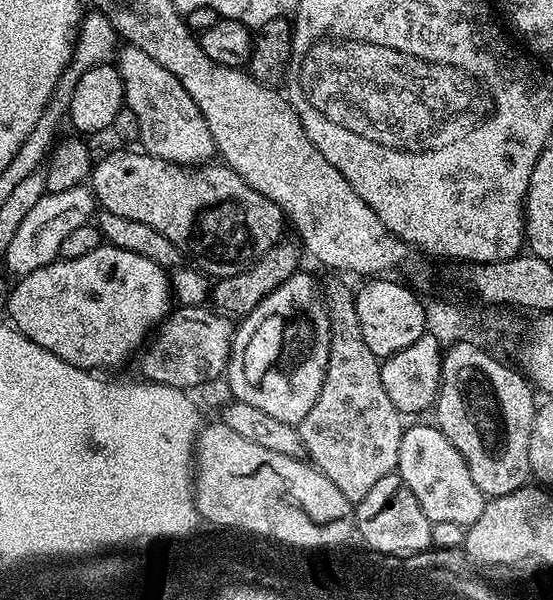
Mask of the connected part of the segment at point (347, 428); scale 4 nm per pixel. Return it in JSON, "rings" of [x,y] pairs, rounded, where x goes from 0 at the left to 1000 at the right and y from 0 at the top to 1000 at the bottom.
{"rings":[[[602,477],[586,492],[588,510],[595,515],[595,538],[599,540],[599,567],[595,568],[595,598],[591,600],[591,620],[584,633],[584,647],[577,647],[577,667],[562,673],[562,687],[548,693],[548,700],[537,705],[535,713],[544,728],[546,752],[555,758],[557,768],[627,827],[635,838],[649,838],[664,820],[693,793],[712,788],[722,767],[722,740],[729,722],[729,693],[707,673],[700,662],[700,652],[693,648],[689,632],[689,603],[664,580],[664,567],[656,567],[656,547],[649,547],[649,527],[646,525],[646,498],[637,482],[624,477]]]}

